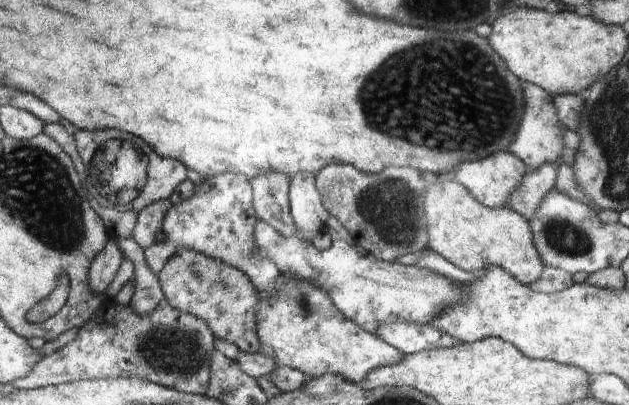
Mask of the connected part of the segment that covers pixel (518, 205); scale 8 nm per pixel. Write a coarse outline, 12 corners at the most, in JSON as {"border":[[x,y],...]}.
{"border":[[555,163],[528,171],[507,207],[528,221],[557,191]]}

